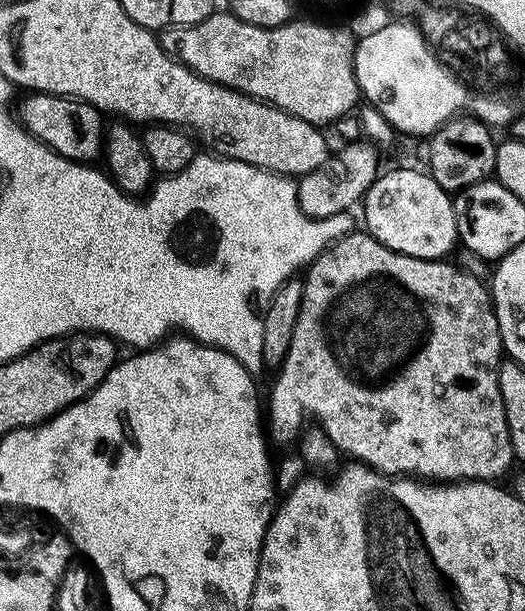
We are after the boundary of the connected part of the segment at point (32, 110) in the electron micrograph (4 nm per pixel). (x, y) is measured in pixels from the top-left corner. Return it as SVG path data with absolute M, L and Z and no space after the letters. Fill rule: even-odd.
M31 93L26 97L28 99L20 105L19 111L17 107L17 118L32 139L39 140L61 157L74 159L77 163L90 164L95 158L100 158L105 142L105 122L98 107L66 95Z

